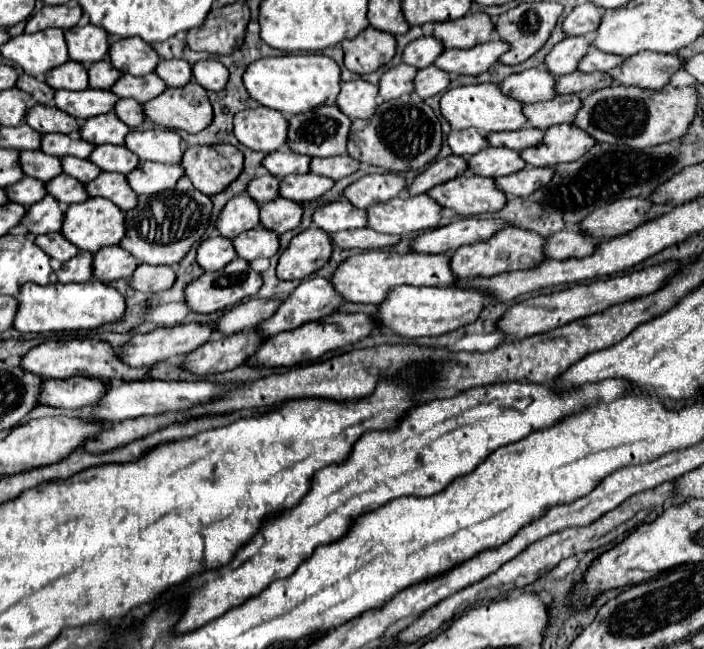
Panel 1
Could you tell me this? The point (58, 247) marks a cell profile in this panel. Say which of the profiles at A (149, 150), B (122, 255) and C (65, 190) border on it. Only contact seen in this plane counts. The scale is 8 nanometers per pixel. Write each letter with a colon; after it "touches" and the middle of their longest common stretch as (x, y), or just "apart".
A: apart
B: apart
C: apart

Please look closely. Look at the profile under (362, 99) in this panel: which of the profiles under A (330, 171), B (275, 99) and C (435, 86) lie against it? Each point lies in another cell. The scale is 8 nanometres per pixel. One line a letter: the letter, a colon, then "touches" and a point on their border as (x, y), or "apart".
A: apart
B: touches (338, 92)
C: apart

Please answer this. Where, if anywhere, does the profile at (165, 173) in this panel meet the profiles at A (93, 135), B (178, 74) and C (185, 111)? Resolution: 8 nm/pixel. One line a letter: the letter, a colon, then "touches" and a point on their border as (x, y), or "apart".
A: apart
B: apart
C: apart

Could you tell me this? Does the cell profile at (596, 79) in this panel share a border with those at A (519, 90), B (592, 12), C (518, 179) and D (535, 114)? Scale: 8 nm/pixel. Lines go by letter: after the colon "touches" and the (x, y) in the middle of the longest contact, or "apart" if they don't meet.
A: touches (554, 86)
B: apart
C: apart
D: touches (569, 93)

